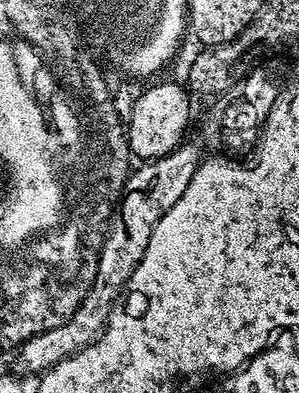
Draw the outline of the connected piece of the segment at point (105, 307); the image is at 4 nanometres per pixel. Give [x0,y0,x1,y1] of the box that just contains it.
[16,153,175,373]

